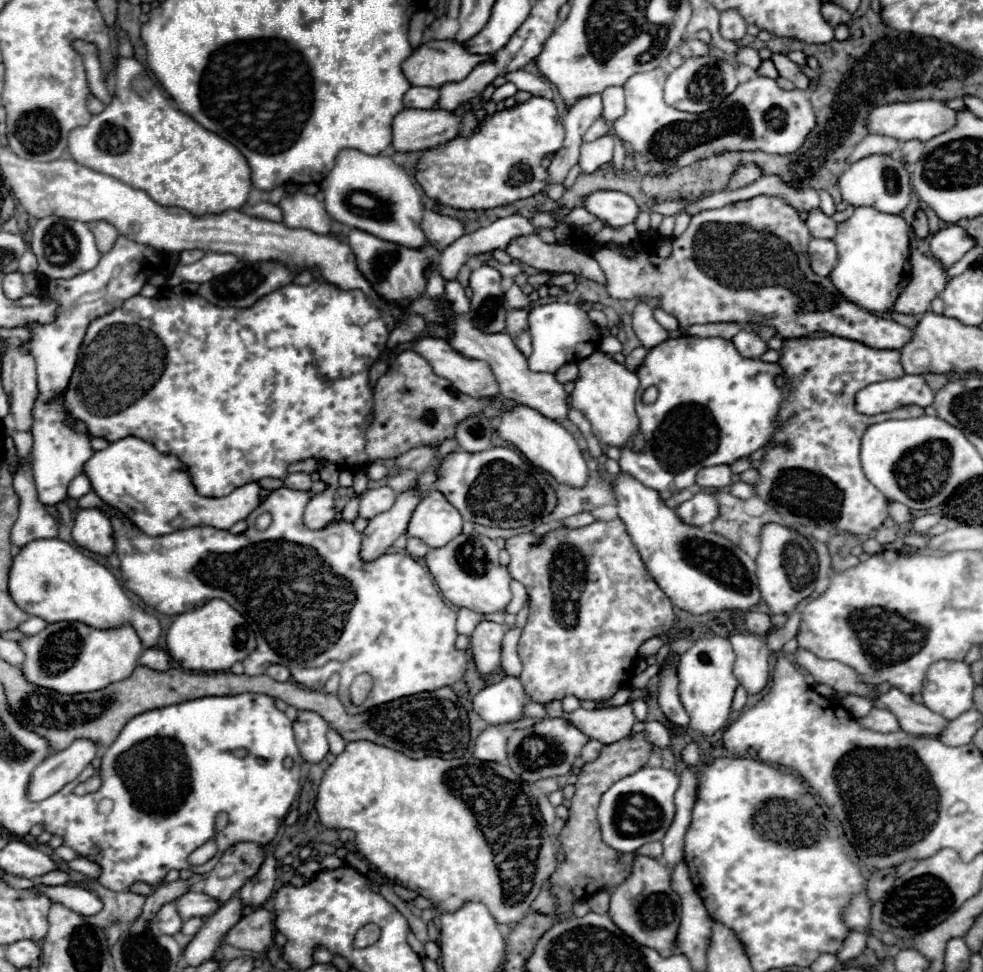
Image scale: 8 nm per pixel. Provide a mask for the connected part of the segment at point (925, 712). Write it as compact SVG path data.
M890 688L886 694L876 696L876 708L890 710L898 718L900 728L916 736L938 736L944 730L944 724L948 724L946 718L934 714L924 704L914 702L898 688Z

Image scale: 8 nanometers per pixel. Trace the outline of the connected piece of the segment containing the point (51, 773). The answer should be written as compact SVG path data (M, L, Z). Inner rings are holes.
M76 740L62 752L48 756L30 776L26 796L32 802L40 802L60 792L66 784L74 782L78 774L92 762L98 746L90 740Z

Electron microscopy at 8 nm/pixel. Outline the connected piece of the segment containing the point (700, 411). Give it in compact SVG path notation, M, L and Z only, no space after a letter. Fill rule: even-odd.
M668 338L646 354L636 374L640 378L640 388L636 394L636 414L640 418L640 434L646 438L646 446L644 450L632 450L632 444L626 444L622 448L618 464L622 472L634 476L644 486L656 488L662 500L684 488L690 488L700 468L732 464L734 460L746 458L752 452L760 450L770 440L770 434L774 430L772 420L778 414L780 400L784 400L784 396L788 394L784 388L778 388L774 384L776 376L782 374L782 368L778 364L742 358L736 352L734 344L722 338ZM648 386L658 388L658 400L646 406L642 402L642 392Z

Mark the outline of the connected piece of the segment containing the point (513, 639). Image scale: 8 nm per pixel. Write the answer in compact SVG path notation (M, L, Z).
M528 600L522 606L522 610L518 612L514 628L508 628L504 634L504 640L502 640L501 667L508 676L520 676L520 672L522 672L520 660L516 658L518 656L516 644L518 644L518 638L522 634L522 628L526 626L526 616L528 616Z

